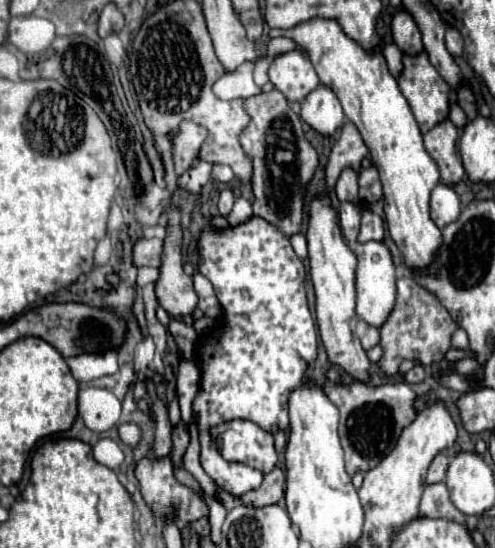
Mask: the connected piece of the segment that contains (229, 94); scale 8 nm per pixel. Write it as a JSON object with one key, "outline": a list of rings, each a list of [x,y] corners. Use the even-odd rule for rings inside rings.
{"outline":[[[244,62],[237,68],[237,72],[223,74],[213,85],[214,94],[221,100],[235,100],[260,94],[262,90],[253,78],[254,68],[255,63]]]}

